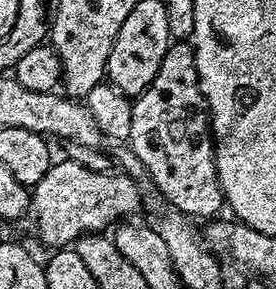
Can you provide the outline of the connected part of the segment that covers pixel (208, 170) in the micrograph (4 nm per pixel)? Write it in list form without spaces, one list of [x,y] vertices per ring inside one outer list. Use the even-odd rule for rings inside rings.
[[[172,41],[165,60],[161,60],[161,68],[157,68],[157,76],[153,76],[153,84],[132,101],[131,111],[130,150],[148,170],[162,194],[162,201],[172,202],[177,209],[184,210],[188,219],[214,219],[225,203],[213,173],[213,135],[199,87],[195,48],[190,41]]]

